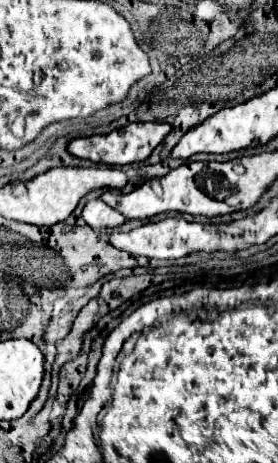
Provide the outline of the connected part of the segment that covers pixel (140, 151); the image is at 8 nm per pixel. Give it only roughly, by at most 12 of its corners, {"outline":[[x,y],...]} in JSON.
{"outline":[[131,123],[73,139],[69,153],[105,165],[145,161],[169,123]]}

